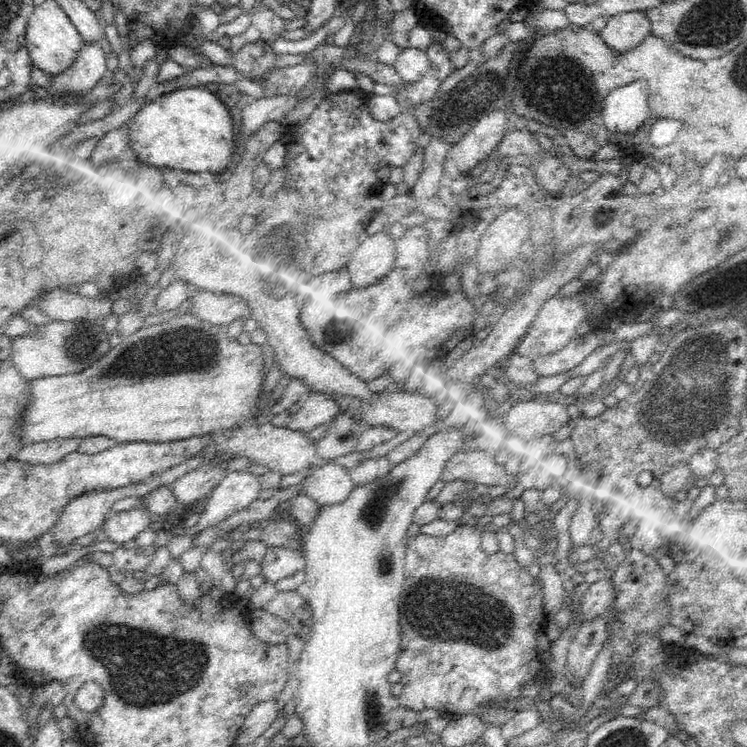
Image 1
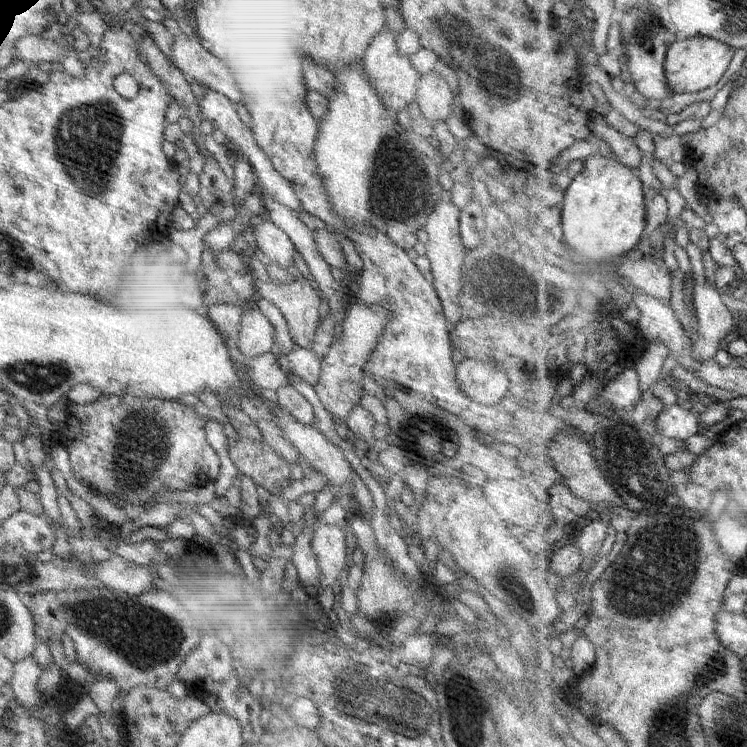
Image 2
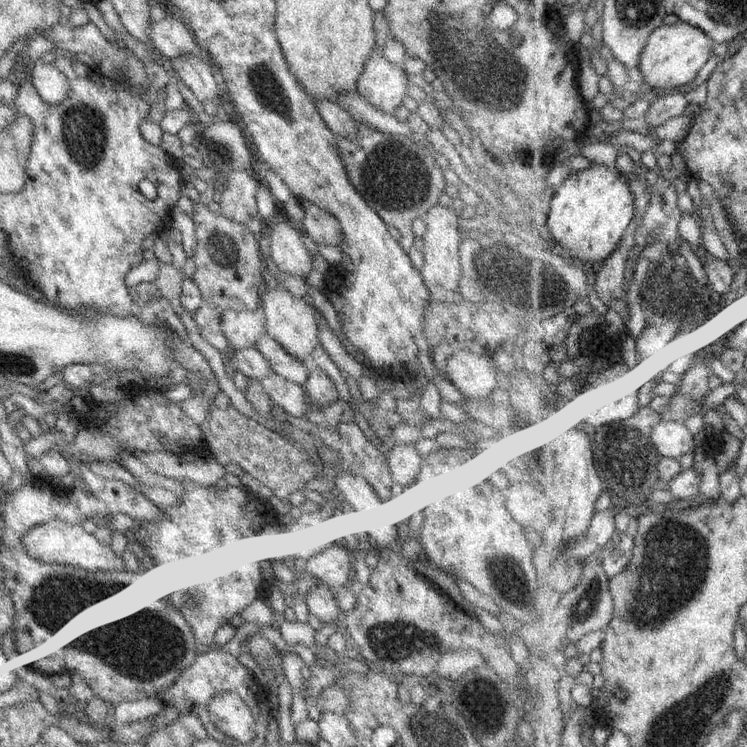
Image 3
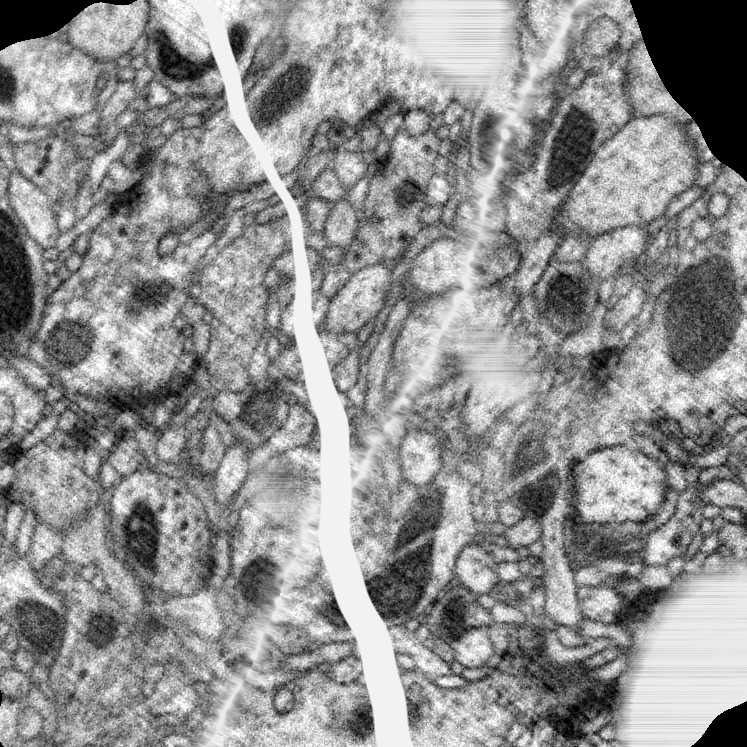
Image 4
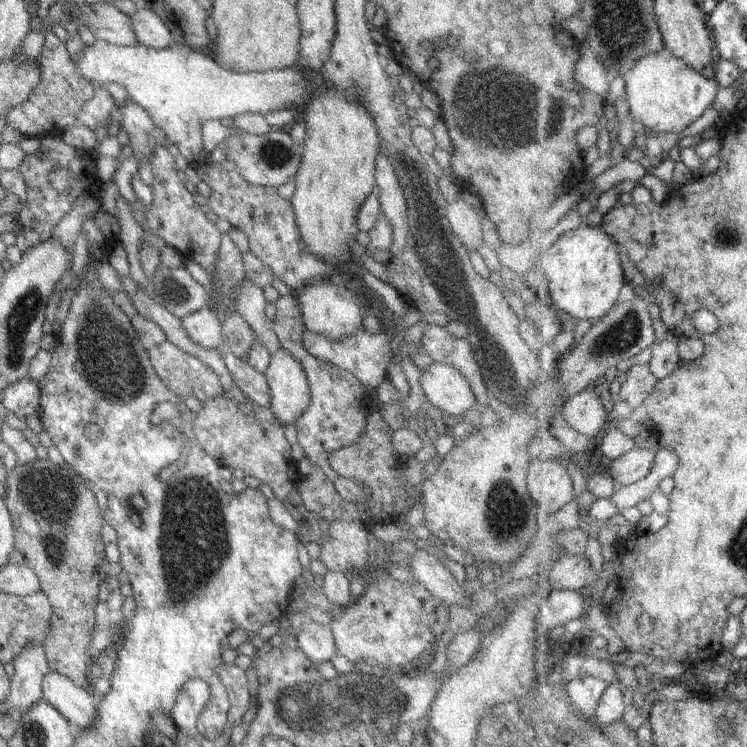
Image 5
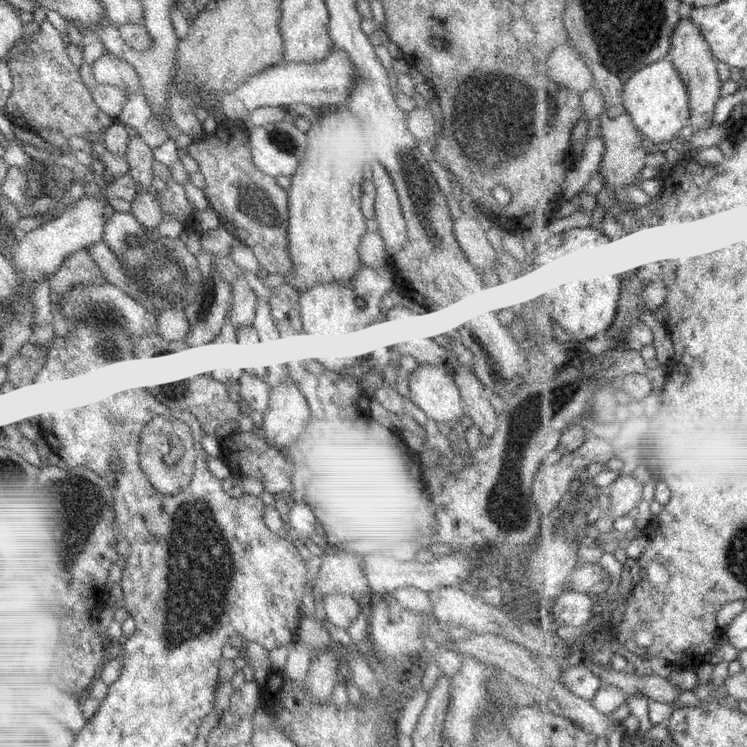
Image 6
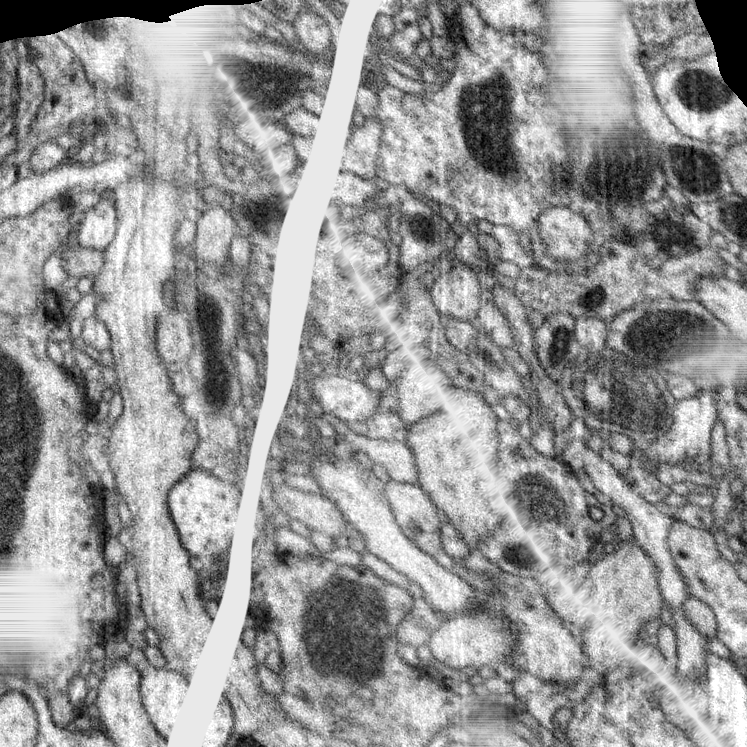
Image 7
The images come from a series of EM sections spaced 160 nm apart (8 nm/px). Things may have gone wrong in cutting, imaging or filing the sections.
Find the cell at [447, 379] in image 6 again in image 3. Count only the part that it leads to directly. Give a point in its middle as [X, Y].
[476, 376]

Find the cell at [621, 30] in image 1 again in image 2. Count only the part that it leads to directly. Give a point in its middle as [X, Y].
[735, 630]

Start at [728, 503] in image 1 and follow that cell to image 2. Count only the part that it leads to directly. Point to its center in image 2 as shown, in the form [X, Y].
[209, 744]

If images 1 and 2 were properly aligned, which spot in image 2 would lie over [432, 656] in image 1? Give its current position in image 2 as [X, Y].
[94, 428]

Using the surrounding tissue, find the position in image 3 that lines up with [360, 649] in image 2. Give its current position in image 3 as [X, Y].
[366, 662]

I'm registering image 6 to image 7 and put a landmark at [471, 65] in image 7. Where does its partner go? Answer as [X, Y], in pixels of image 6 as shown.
[201, 652]

